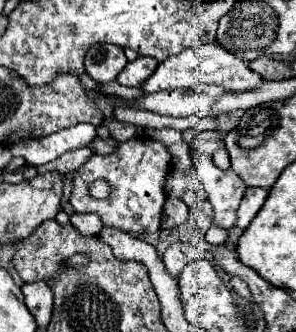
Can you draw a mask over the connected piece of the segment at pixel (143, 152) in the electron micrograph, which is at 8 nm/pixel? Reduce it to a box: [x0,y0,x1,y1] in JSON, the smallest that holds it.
[69,138,171,236]

